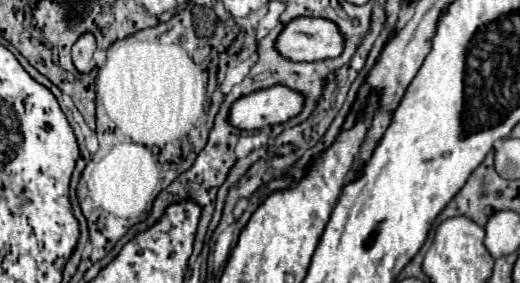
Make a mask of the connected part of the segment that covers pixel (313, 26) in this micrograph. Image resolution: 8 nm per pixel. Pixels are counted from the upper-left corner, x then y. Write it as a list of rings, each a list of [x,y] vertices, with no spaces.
[[[298,17],[280,33],[276,47],[290,61],[322,61],[340,57],[344,43],[336,23],[328,19]]]

